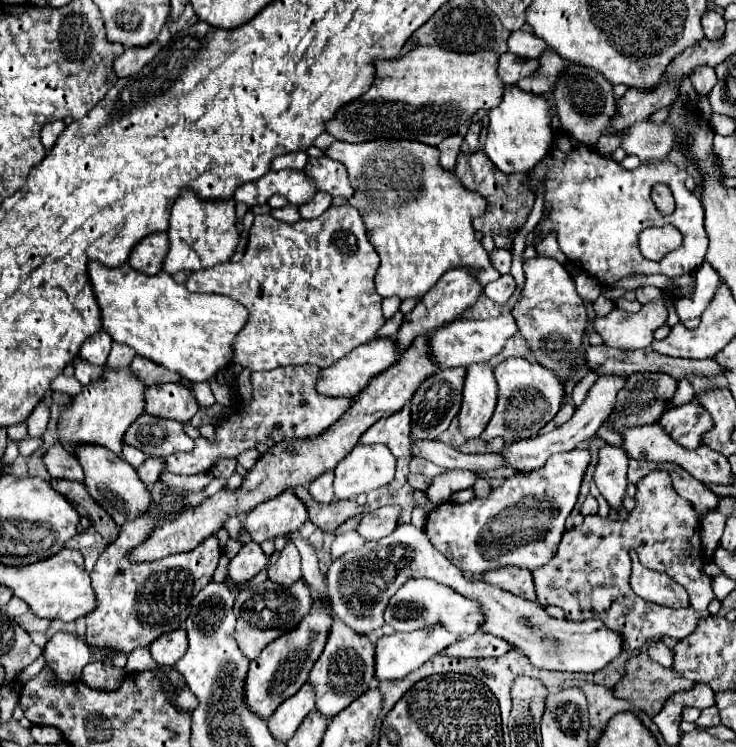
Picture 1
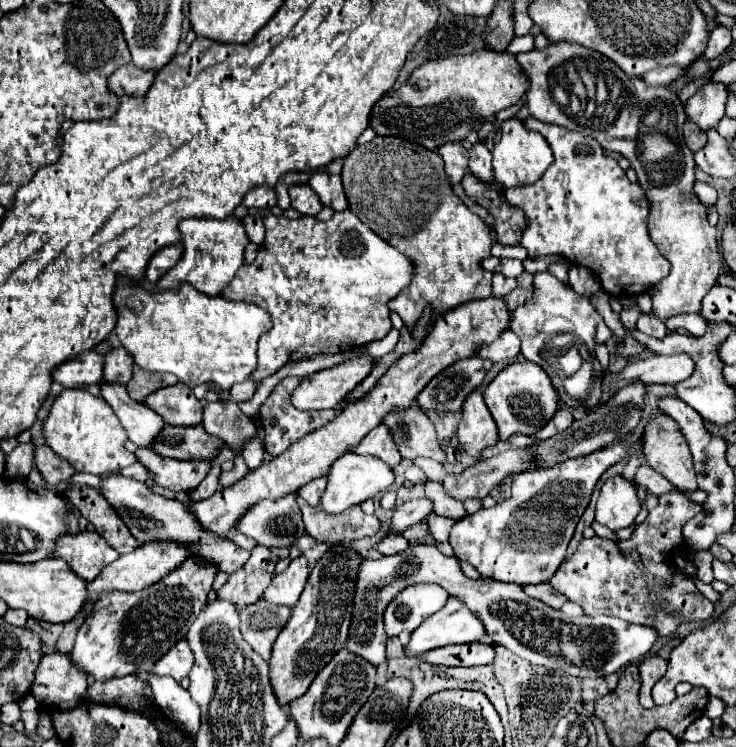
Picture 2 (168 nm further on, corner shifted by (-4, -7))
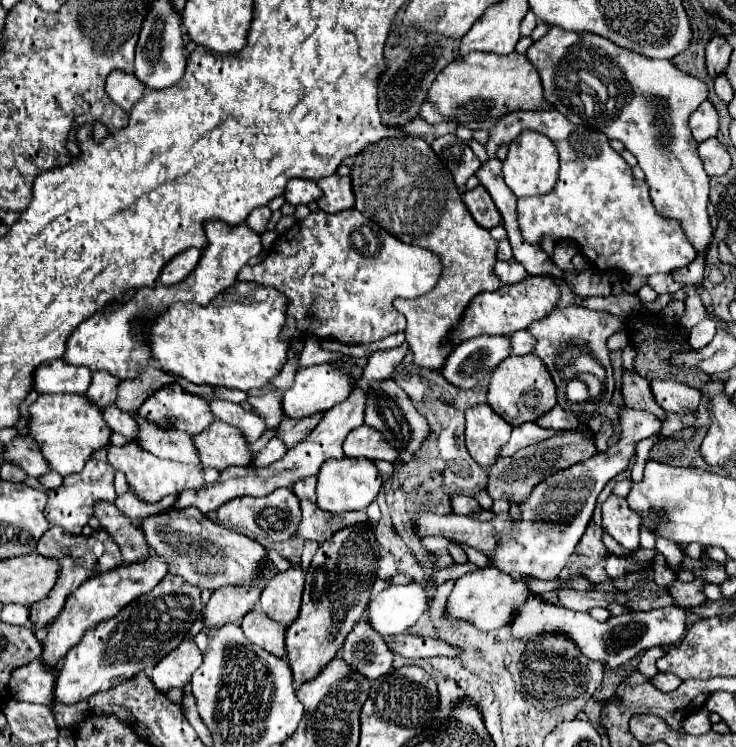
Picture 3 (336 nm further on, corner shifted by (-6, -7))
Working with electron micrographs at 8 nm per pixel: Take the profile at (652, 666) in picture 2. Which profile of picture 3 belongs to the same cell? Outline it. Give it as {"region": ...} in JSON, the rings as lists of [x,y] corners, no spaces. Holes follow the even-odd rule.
{"region":[[[656,674],[652,680],[650,680],[658,690],[662,690],[662,692],[672,692],[672,690],[676,690],[680,684],[682,684],[682,680],[678,678],[678,676],[674,676],[674,674]]]}

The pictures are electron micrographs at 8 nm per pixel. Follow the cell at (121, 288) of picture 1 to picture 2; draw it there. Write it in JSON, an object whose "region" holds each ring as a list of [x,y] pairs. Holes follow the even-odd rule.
{"region":[[[118,278],[114,290],[114,306],[118,312],[116,336],[120,344],[132,354],[134,362],[148,372],[170,372],[190,388],[202,382],[216,382],[224,392],[232,384],[244,382],[256,368],[256,342],[270,330],[270,314],[248,302],[228,302],[224,298],[210,298],[196,292],[190,284],[180,284],[180,288],[168,292],[152,292],[142,282],[130,282],[128,278]]]}

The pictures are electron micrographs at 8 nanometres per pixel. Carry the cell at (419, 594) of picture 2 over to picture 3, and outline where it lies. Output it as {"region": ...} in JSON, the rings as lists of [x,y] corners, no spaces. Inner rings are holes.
{"region":[[[390,584],[368,604],[370,626],[382,636],[406,632],[426,610],[426,594],[418,584]]]}

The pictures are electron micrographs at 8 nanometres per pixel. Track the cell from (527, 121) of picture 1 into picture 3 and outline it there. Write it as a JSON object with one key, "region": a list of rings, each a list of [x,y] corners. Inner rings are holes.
{"region":[[[522,132],[512,144],[508,158],[504,160],[504,180],[508,188],[518,196],[542,196],[554,190],[558,182],[558,152],[554,144],[538,132]]]}

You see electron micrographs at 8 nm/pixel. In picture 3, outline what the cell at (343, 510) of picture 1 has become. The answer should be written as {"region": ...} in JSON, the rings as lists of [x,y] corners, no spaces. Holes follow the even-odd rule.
{"region":[[[310,500],[300,502],[302,522],[298,526],[296,536],[304,540],[316,540],[318,544],[326,542],[336,530],[346,526],[346,514],[330,514],[320,510]]]}

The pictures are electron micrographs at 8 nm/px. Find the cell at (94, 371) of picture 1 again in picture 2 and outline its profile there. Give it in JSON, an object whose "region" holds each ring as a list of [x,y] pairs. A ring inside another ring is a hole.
{"region":[[[100,382],[98,386],[102,390],[102,398],[112,406],[116,416],[122,420],[122,426],[128,432],[128,438],[136,446],[148,448],[164,428],[164,420],[156,412],[152,412],[152,408],[148,408],[146,404],[132,400],[126,392],[126,386],[100,384]]]}

